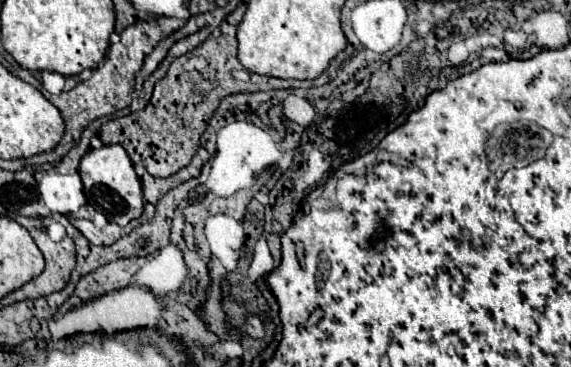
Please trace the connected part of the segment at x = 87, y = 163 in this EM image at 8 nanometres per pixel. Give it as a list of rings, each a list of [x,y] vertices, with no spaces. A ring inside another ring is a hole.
[[[110,144],[110,146],[90,150],[82,158],[78,174],[80,174],[82,184],[84,184],[86,202],[96,212],[102,212],[110,222],[114,222],[118,226],[126,226],[126,224],[130,224],[130,220],[138,218],[144,212],[140,178],[134,172],[134,166],[132,166],[126,150],[120,144]]]

